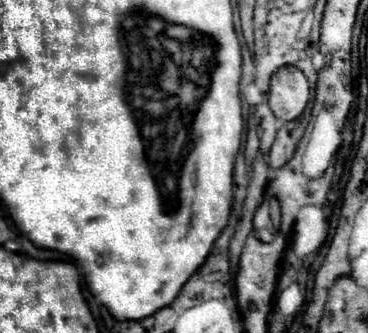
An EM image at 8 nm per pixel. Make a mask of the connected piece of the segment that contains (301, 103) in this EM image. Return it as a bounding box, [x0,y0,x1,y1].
[269,68,309,120]

